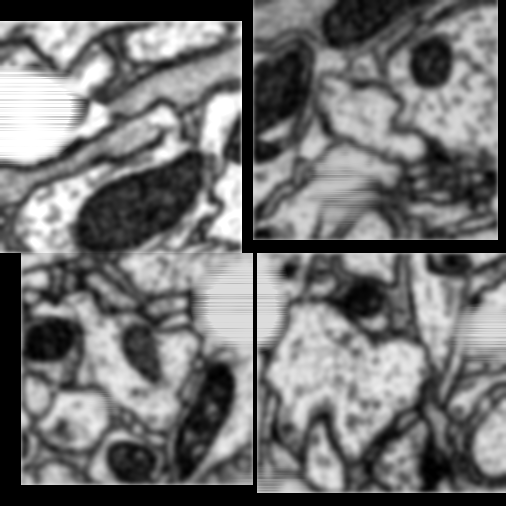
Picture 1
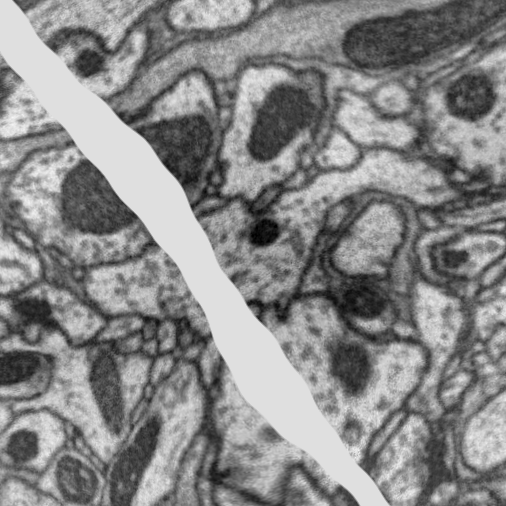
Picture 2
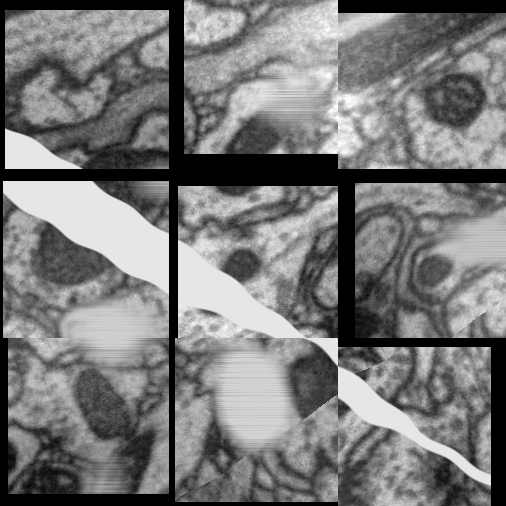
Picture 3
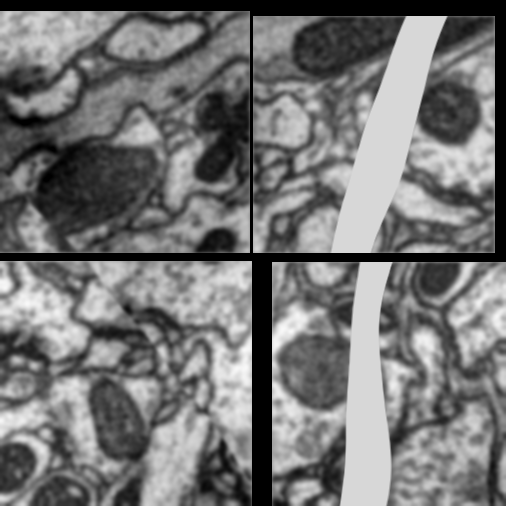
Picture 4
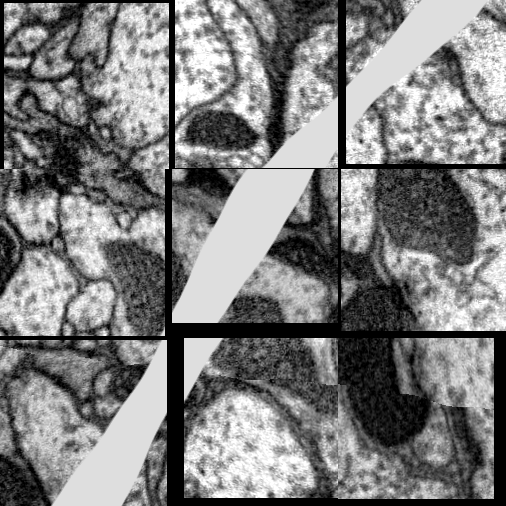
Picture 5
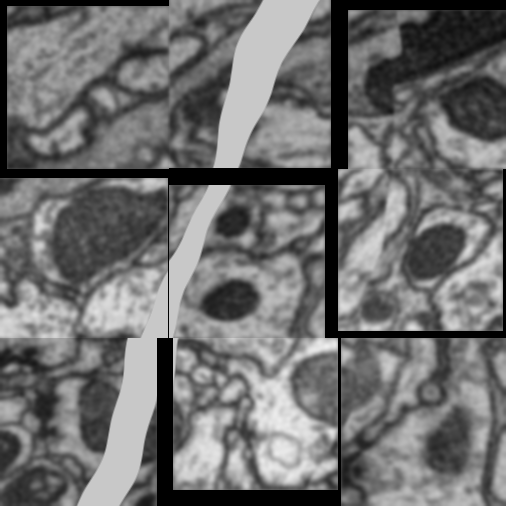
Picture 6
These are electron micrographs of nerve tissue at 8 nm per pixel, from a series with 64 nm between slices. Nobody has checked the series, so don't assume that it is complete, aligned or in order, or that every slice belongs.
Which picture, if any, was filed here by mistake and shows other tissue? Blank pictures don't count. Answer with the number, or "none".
5

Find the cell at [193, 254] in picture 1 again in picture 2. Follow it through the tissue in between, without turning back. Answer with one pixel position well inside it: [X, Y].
[250, 258]

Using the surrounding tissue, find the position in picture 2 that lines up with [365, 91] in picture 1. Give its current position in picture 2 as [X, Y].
[399, 113]

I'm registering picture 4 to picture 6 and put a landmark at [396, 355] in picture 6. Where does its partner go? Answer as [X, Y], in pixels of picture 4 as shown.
[401, 367]

